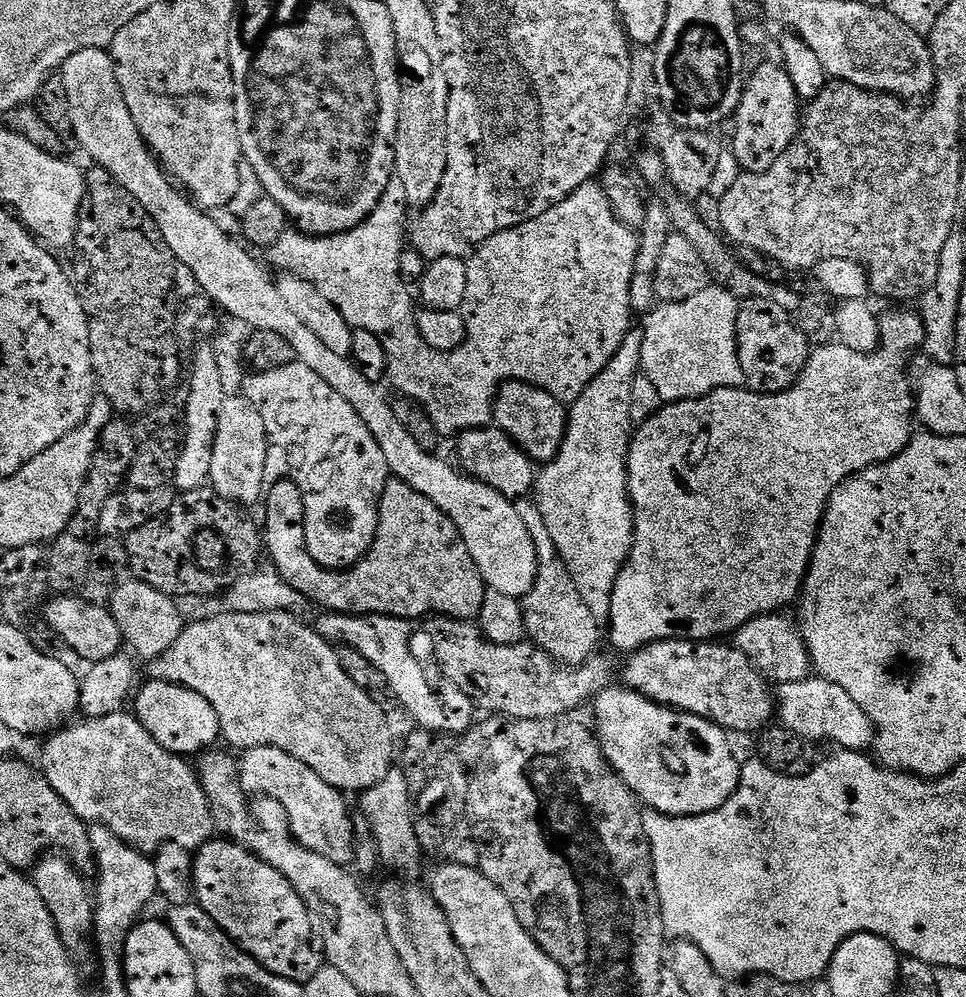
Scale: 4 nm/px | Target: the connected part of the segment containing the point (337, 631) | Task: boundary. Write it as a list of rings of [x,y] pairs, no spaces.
[[[330,612],[321,617],[314,624],[316,633],[333,646],[345,644],[353,648],[366,663],[373,664],[384,675],[397,702],[412,715],[416,728],[460,736],[477,723],[478,709],[469,696],[451,686],[444,686],[441,692],[436,692],[435,686],[428,681],[419,658],[412,653],[413,625],[409,621],[396,616],[343,616],[340,612]]]

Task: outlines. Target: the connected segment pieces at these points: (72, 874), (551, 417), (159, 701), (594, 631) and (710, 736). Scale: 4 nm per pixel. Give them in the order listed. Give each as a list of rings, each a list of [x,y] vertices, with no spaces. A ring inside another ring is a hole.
[[[45,854],[30,872],[30,884],[36,887],[36,900],[50,910],[54,926],[69,953],[84,952],[90,948],[94,936],[94,896],[84,885],[85,877],[76,871],[71,860],[63,854]]]
[[[512,378],[502,384],[495,389],[490,413],[495,427],[503,430],[533,462],[551,460],[556,456],[567,424],[565,405],[546,394],[546,390],[522,382],[519,378]]]
[[[149,679],[147,683],[144,685],[141,683],[135,693],[134,715],[140,721],[140,725],[150,734],[150,738],[158,742],[158,746],[162,746],[175,756],[192,758],[192,755],[195,757],[211,749],[215,745],[212,743],[221,739],[218,714],[214,714],[214,706],[210,706],[210,702],[202,698],[202,694],[165,680]]]
[[[521,498],[515,501],[518,518],[530,532],[534,550],[536,551],[535,580],[528,595],[523,597],[524,630],[527,639],[540,648],[559,665],[575,666],[593,659],[596,643],[602,640],[601,621],[595,620],[586,610],[586,602],[582,602],[582,594],[578,594],[578,586],[572,584],[566,566],[561,562],[554,540],[550,538],[550,530],[546,530],[546,522],[542,522],[542,514],[538,514],[538,506],[531,499]]]
[[[606,686],[594,697],[594,732],[608,765],[618,773],[637,801],[651,811],[667,816],[701,816],[722,807],[740,783],[742,767],[741,761],[736,761],[736,756],[728,745],[729,733],[716,724],[711,724],[709,720],[691,716],[689,712],[678,712],[674,708],[655,704],[627,686],[612,687]]]

